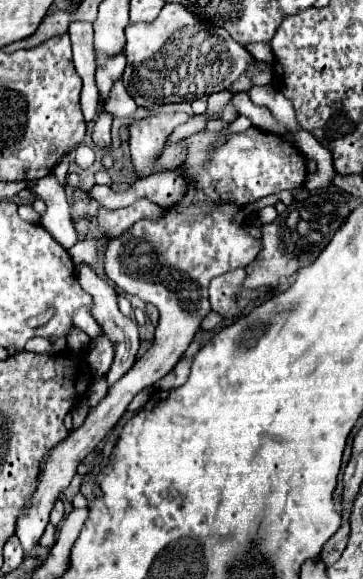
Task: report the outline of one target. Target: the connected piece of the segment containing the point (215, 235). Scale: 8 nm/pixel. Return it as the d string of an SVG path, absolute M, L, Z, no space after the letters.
M251 126L249 130L241 132L241 134L231 134L227 138L227 142L219 144L219 132L207 132L201 130L193 136L189 136L183 142L183 148L187 152L187 170L185 170L185 182L187 182L187 192L185 196L163 210L163 214L157 220L141 220L135 222L135 226L131 226L129 230L125 230L125 234L111 238L105 250L105 274L109 280L115 282L115 286L119 286L123 292L133 294L137 298L141 298L143 302L149 302L153 306L157 306L161 318L155 330L155 340L153 346L133 364L133 368L113 384L113 388L109 388L107 396L89 410L85 422L81 428L71 430L69 436L59 442L41 462L41 478L37 478L37 488L35 492L29 496L29 504L25 506L25 510L21 512L21 520L17 522L17 536L23 544L23 550L29 552L33 546L37 546L39 538L45 532L45 526L49 524L49 514L55 506L55 502L59 500L59 494L69 486L71 478L77 472L77 466L85 460L85 456L89 452L95 450L95 446L105 438L105 434L117 424L117 420L123 416L123 412L127 410L129 402L133 400L133 396L137 392L141 392L147 386L153 386L157 380L161 380L165 374L169 374L173 370L173 366L179 362L179 358L185 354L187 346L191 344L195 332L199 330L201 320L211 312L209 306L209 282L215 276L221 276L225 272L243 268L247 264L251 264L255 260L255 256L261 250L261 242L255 240L251 234L245 234L245 226L235 222L235 216L239 212L243 212L249 204L269 196L269 194L277 194L283 190L295 190L299 186L305 184L307 178L307 168L305 168L305 156L301 154L299 148L295 148L295 144L283 144L281 136L275 134L265 134L259 128Z

